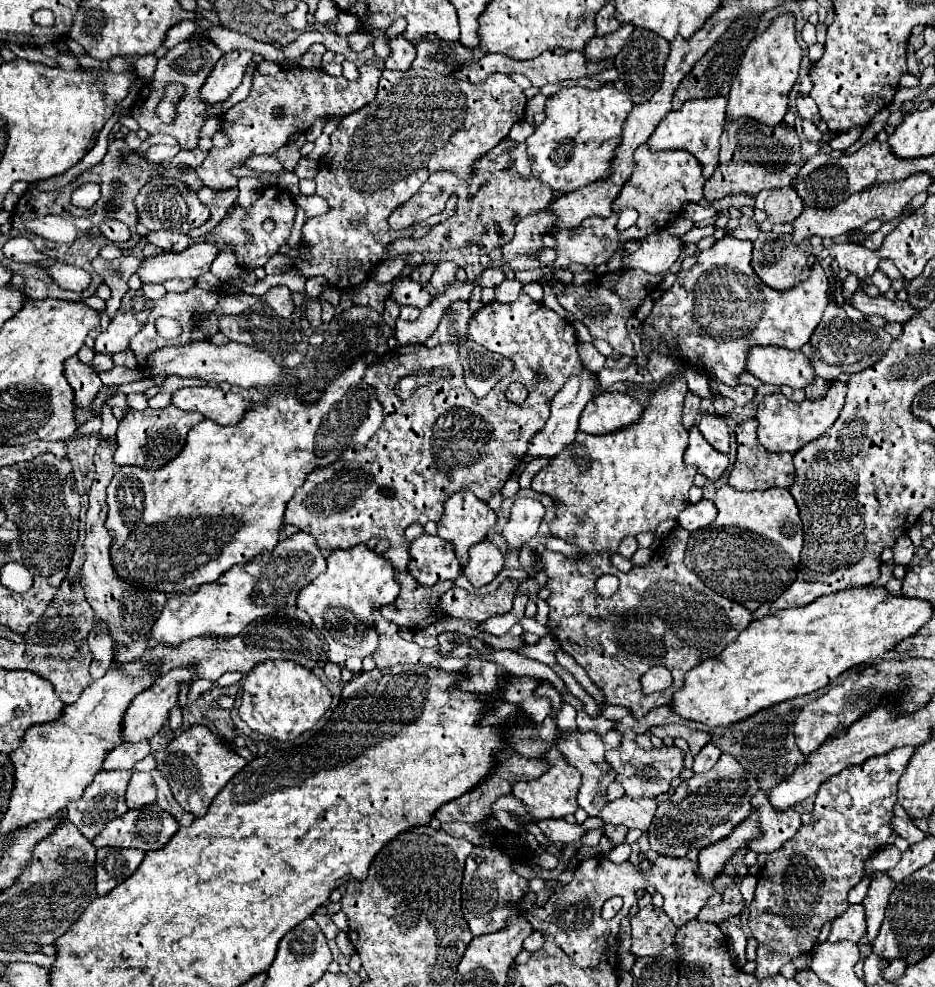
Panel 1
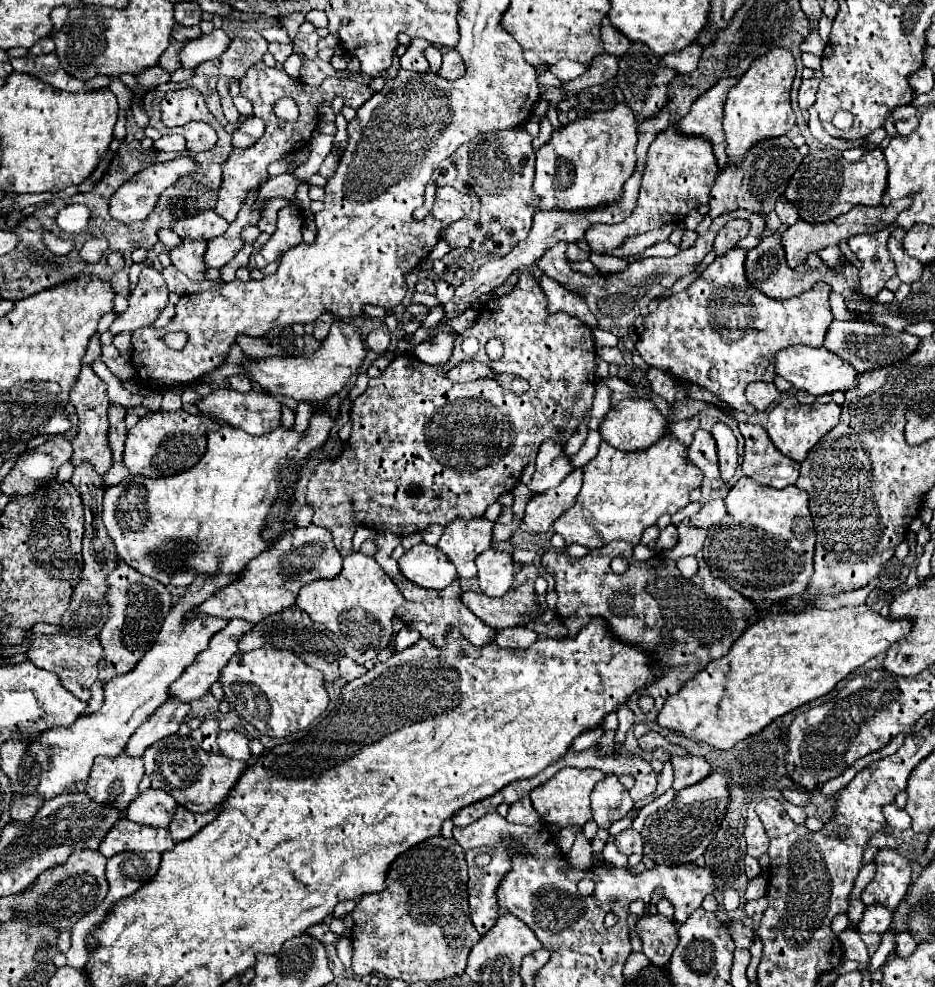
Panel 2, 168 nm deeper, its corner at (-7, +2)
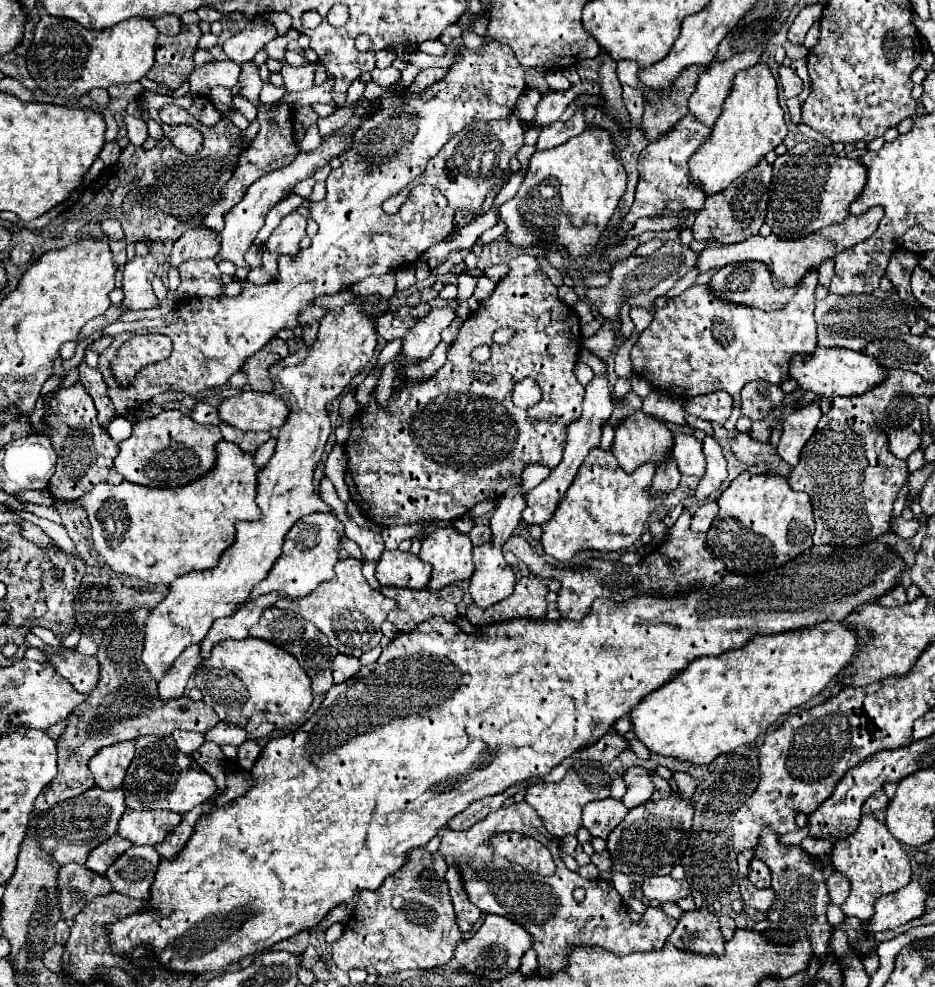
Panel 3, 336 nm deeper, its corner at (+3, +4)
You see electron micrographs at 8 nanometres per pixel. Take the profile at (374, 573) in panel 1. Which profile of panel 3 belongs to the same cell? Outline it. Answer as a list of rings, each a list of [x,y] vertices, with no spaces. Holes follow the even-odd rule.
[[[339,559],[335,565],[335,579],[321,583],[309,597],[293,603],[295,611],[317,625],[339,649],[339,653],[351,657],[361,657],[365,651],[379,645],[379,639],[383,635],[381,623],[387,619],[387,613],[397,607],[397,601],[387,599],[365,581],[361,567],[363,563],[359,559]]]

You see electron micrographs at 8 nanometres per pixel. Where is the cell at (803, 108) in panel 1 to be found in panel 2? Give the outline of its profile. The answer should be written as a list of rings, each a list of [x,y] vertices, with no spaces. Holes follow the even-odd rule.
[[[821,69],[815,71],[815,75],[811,79],[803,79],[801,81],[801,87],[799,87],[799,107],[801,109],[809,109],[813,103],[815,103],[815,93],[817,93],[817,87],[822,78]]]

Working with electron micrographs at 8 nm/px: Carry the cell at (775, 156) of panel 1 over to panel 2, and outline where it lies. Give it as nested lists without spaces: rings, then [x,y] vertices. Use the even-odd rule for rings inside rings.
[[[789,137],[765,139],[753,145],[739,167],[727,167],[719,173],[719,179],[715,181],[711,191],[711,201],[709,201],[711,209],[707,215],[715,219],[723,213],[745,209],[745,211],[763,215],[763,219],[767,219],[767,215],[775,209],[777,199],[787,189],[787,183],[801,161],[803,161],[803,155],[797,153],[797,147],[791,143]]]

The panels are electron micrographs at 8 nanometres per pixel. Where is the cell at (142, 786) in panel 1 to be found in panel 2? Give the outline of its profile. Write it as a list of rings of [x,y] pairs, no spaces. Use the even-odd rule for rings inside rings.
[[[147,789],[127,807],[127,819],[147,827],[167,829],[177,811],[175,799],[163,789]]]

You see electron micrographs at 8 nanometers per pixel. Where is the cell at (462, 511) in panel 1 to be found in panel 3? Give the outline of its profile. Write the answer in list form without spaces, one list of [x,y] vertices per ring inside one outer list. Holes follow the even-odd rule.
[[[439,527],[435,533],[431,533],[419,551],[419,559],[433,565],[431,581],[427,587],[441,589],[445,585],[469,579],[475,569],[471,549],[471,539],[459,533],[455,527]]]

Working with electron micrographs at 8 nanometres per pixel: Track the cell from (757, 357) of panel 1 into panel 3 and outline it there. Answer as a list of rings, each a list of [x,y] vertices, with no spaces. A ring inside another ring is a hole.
[[[817,347],[803,361],[789,361],[789,377],[799,383],[803,391],[811,391],[819,397],[837,397],[837,395],[861,395],[869,387],[881,383],[885,379],[885,367],[877,365],[871,357],[861,351],[837,349],[837,347]]]

